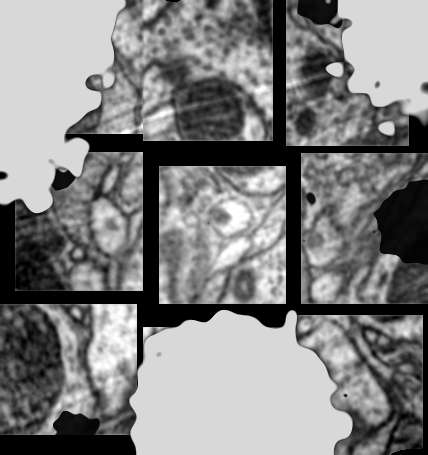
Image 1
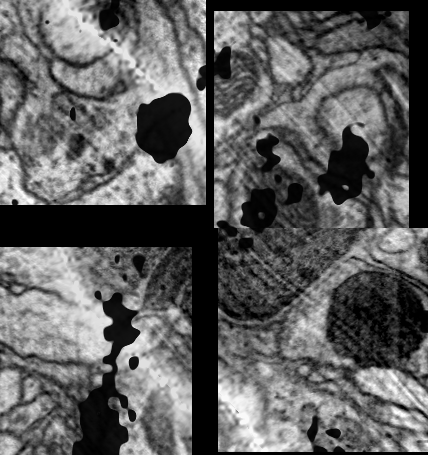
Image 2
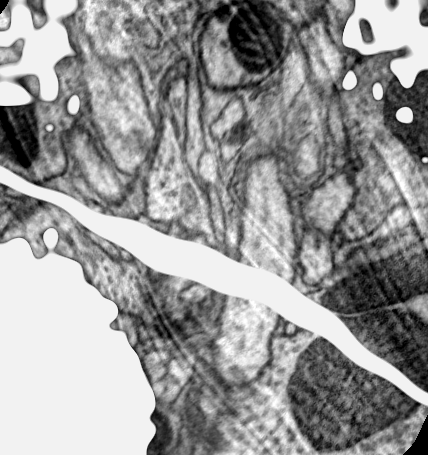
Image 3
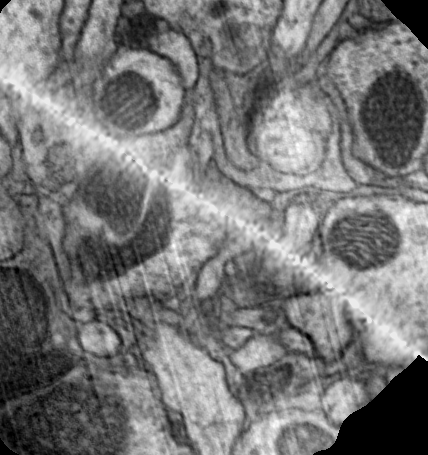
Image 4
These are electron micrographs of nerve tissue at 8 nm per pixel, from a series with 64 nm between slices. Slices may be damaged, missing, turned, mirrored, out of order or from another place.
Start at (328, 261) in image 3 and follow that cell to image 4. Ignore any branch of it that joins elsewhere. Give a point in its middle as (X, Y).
(97, 337)

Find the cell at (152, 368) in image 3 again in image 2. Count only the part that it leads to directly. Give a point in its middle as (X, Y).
(32, 386)

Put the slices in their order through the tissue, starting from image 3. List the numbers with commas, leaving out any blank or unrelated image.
3, 1, 2, 4

